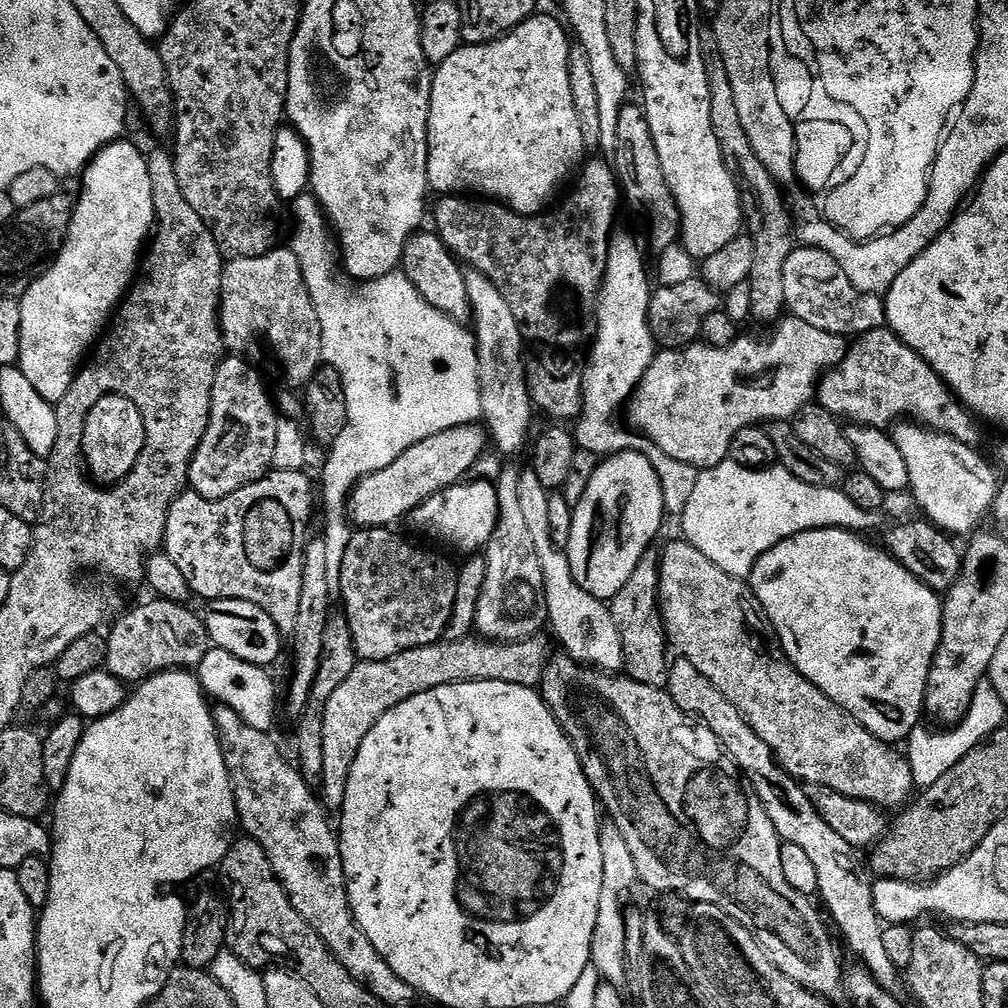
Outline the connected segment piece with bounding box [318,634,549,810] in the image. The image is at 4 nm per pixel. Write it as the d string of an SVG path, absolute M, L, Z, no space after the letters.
M544 634L513 644L483 638L442 639L437 644L394 654L394 658L360 660L350 678L346 678L346 682L334 690L330 702L326 702L326 714L322 718L322 774L318 781L321 804L328 810L343 809L350 766L358 754L358 746L362 746L362 738L374 730L374 722L378 722L386 710L394 710L394 706L406 702L406 698L414 698L414 694L426 694L426 690L451 684L510 682L514 686L536 688L549 655L547 639Z

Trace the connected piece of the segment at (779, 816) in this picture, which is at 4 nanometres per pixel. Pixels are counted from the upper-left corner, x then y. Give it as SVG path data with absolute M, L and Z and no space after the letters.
M676 658L671 661L668 669L668 687L666 689L670 694L670 698L674 698L674 702L679 706L685 714L695 718L711 730L714 738L718 738L718 742L724 747L724 753L736 763L740 769L744 779L752 784L752 789L758 794L758 798L762 802L762 806L766 810L766 814L770 818L770 822L774 822L774 830L779 834L783 843L794 843L799 849L806 850L807 857L810 858L811 865L814 866L817 875L817 893L819 903L824 903L823 911L830 917L831 923L836 923L835 931L840 931L839 939L848 943L848 948L857 956L859 963L863 965L872 977L886 989L895 989L896 976L898 969L894 966L894 962L890 962L890 957L886 955L886 949L882 946L882 930L885 925L882 923L880 915L874 910L874 900L872 898L872 884L864 881L864 876L860 873L860 864L856 861L858 856L857 849L850 846L850 842L844 841L841 836L827 824L824 819L818 815L818 810L814 810L814 802L810 802L810 798L806 798L804 793L804 784L799 780L792 779L783 768L776 762L776 755L770 750L770 746L766 746L766 742L762 742L762 738L758 738L758 734L754 734L754 730L750 726L750 722L746 722L746 718L742 718L742 714L738 714L738 710L734 710L734 702L726 702L726 698L711 684L705 676L700 673L697 668L689 660Z

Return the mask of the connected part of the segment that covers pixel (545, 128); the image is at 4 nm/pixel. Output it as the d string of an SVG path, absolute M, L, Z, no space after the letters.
M533 14L528 19L522 21L522 23L506 35L501 36L498 40L492 40L488 44L470 44L467 46L461 46L454 54L450 54L450 58L446 58L446 62L442 62L435 69L432 78L432 97L430 98L430 110L428 111L428 187L433 193L436 194L475 194L477 197L487 197L489 201L499 202L504 205L505 208L511 208L513 212L516 212L519 216L539 216L545 211L544 208L548 204L548 199L556 192L556 187L567 178L572 172L572 167L576 163L579 165L581 161L585 159L586 153L582 142L581 127L578 126L577 111L574 110L574 97L570 88L570 66L568 65L568 59L571 56L573 45L568 42L570 40L570 32L567 27L559 19L555 20L552 16L540 16L541 14Z

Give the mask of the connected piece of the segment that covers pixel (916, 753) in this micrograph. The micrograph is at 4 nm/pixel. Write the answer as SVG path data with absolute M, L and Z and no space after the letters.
M981 682L976 687L976 693L964 717L957 724L951 725L947 730L941 730L936 726L931 726L932 728L918 726L914 729L906 741L908 747L906 755L913 785L920 790L929 788L934 786L934 782L938 782L938 778L942 778L942 774L946 774L946 770L954 770L954 766L958 766L958 762L962 762L962 758L966 758L966 754L974 750L974 746L981 744L987 736L994 734L999 728L1005 727L1004 712L1006 706L998 698L994 686L990 682Z

